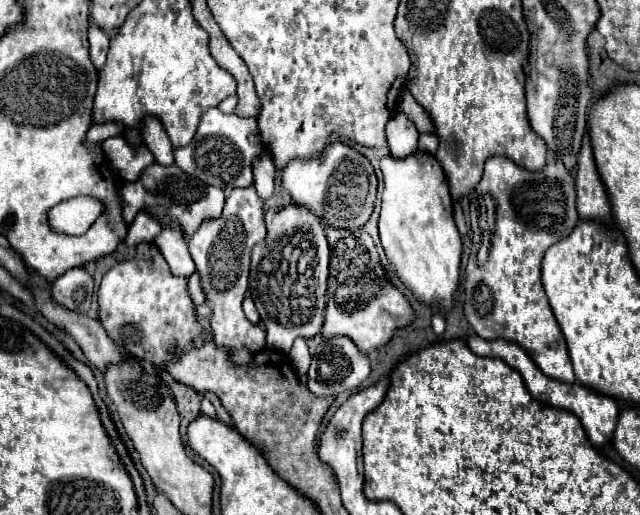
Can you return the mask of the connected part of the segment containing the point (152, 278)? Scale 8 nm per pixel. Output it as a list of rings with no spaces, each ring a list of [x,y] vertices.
[[[153,243],[137,245],[137,255],[131,261],[111,267],[97,291],[99,321],[105,331],[127,353],[149,361],[157,367],[165,367],[171,357],[171,345],[193,345],[195,335],[203,335],[197,323],[195,305],[187,295],[187,279],[169,271],[163,255]]]

